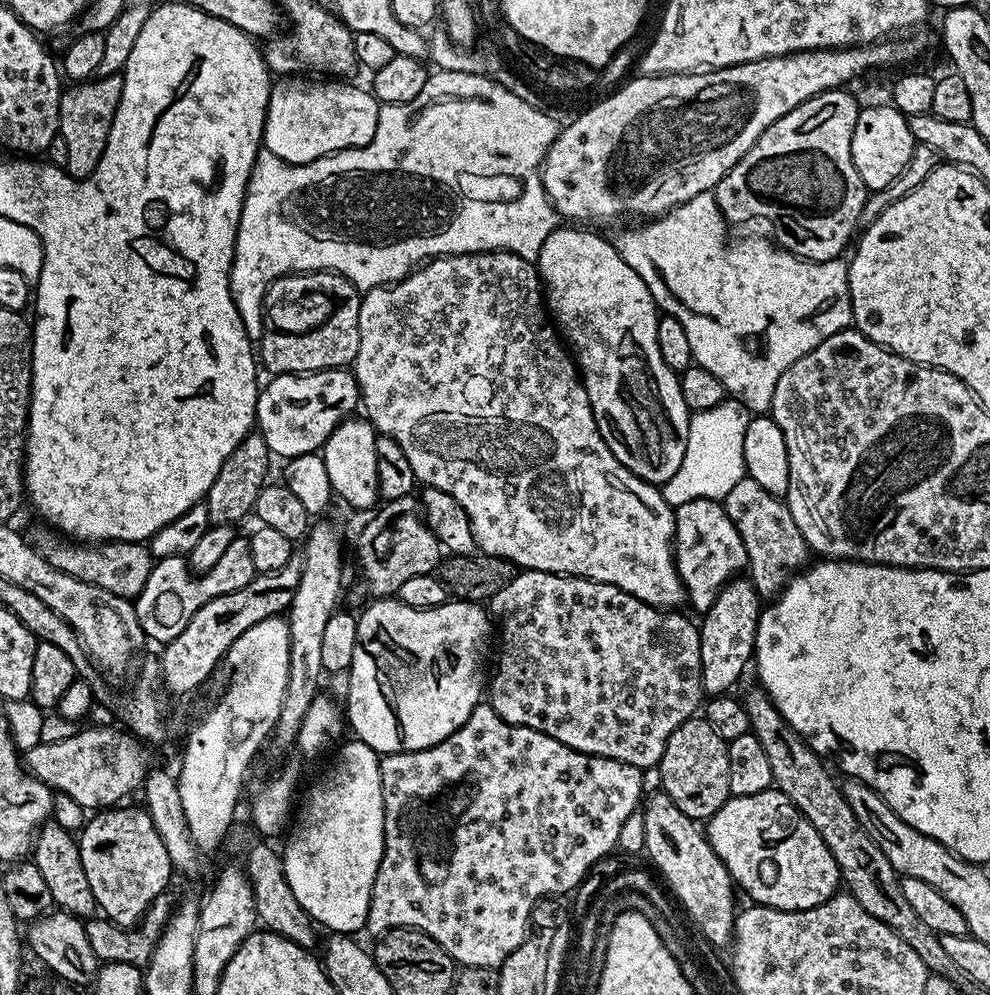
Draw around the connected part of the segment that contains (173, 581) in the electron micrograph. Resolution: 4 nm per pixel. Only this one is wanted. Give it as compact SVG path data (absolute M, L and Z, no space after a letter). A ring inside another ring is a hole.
M247 538L230 542L230 546L226 546L222 553L222 558L218 558L218 562L214 562L208 572L193 574L188 567L188 561L175 563L170 570L156 572L156 576L151 576L152 580L146 580L146 586L142 586L142 594L134 598L138 626L142 626L149 641L157 640L157 645L166 645L178 638L182 630L186 630L186 622L190 622L190 618L194 618L194 614L199 608L206 606L206 602L222 594L242 590L257 574Z

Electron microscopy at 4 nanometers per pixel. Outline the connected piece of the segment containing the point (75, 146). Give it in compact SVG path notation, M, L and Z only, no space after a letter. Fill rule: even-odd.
M123 75L99 76L90 80L73 83L72 88L65 87L60 93L60 130L58 135L66 142L66 162L63 167L69 176L85 180L98 166L102 158L102 150L106 150L106 142L110 134L110 126L114 122L114 114L118 110L118 102L122 100Z

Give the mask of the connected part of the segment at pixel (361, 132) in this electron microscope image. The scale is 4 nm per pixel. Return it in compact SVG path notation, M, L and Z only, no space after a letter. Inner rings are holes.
M303 75L285 76L277 79L272 85L272 93L268 99L268 109L266 110L266 118L264 119L264 139L263 147L269 148L278 158L282 158L287 164L305 164L306 162L314 162L323 156L329 156L332 152L341 152L347 148L361 148L366 146L374 138L374 130L378 126L378 114L380 113L381 103L372 95L367 87L359 88L356 84L344 84L340 78L305 78Z

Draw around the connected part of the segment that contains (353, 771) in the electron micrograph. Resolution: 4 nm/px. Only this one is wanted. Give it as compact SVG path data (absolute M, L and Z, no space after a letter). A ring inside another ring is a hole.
M352 738L349 744L341 743L339 745L340 753L337 754L337 764L313 786L308 792L308 801L304 804L304 809L300 812L300 821L291 829L292 837L288 840L288 845L282 848L282 859L284 862L284 873L286 882L290 882L290 890L294 890L294 898L304 909L308 911L309 916L317 925L325 924L332 934L356 934L359 928L363 929L368 923L368 907L372 897L372 887L374 878L378 874L378 866L382 862L384 853L384 799L382 798L382 774L380 773L381 757L370 746L366 746L362 741Z

